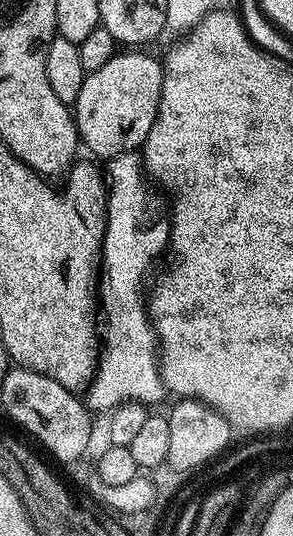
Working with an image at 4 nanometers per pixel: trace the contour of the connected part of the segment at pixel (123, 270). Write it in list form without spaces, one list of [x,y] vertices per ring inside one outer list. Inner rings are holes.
[[[138,153],[122,154],[116,158],[110,159],[111,174],[109,170],[109,189],[107,192],[107,227],[105,228],[105,236],[103,237],[103,261],[101,263],[101,312],[107,316],[107,334],[105,330],[105,347],[102,349],[99,357],[99,367],[95,370],[95,379],[91,382],[89,389],[85,394],[85,402],[92,411],[104,410],[110,412],[119,406],[122,402],[141,402],[144,404],[152,404],[158,400],[162,394],[165,394],[163,379],[159,376],[159,364],[157,361],[157,339],[155,331],[151,329],[151,319],[147,317],[145,300],[139,296],[139,284],[143,278],[143,273],[150,266],[151,261],[158,256],[159,253],[164,253],[165,250],[165,230],[159,226],[146,226],[143,223],[143,213],[146,212],[147,206],[143,203],[143,178],[145,182],[145,174],[141,169],[141,158]]]

